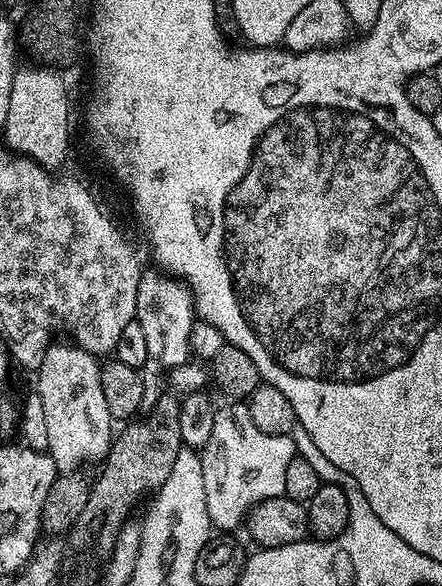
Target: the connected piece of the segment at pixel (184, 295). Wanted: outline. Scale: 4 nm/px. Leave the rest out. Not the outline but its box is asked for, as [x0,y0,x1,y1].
[134,270,197,369]

